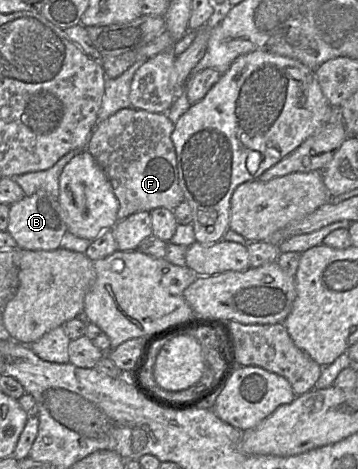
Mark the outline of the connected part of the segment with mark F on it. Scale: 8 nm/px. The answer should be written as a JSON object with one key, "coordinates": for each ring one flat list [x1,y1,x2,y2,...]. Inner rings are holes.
{"coordinates":[[123,108,99,122,86,147,107,175,118,200,118,221,156,208,173,211,185,200,177,178,177,157,171,134,174,124,167,114]]}

